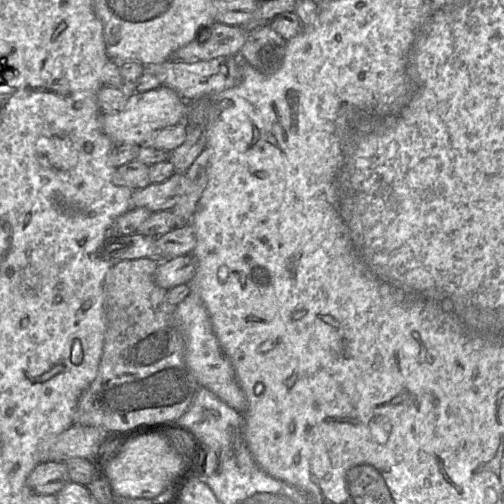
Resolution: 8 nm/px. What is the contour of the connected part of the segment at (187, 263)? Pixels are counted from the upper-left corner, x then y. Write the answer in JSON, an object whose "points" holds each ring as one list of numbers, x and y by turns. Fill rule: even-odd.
{"points":[[191,254,159,261,154,274,156,284,165,290,190,283,196,273,196,263]]}

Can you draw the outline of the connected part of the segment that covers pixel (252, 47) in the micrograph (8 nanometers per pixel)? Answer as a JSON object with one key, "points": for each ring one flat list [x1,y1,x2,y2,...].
{"points":[[265,25,248,33,238,56,262,74,271,75,282,64,285,46,286,40,271,25]]}

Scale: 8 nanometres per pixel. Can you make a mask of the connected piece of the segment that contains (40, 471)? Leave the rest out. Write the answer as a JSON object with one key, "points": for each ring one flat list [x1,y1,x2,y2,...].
{"points":[[65,462,39,463,27,478,32,494,56,495,68,482,70,475]]}

